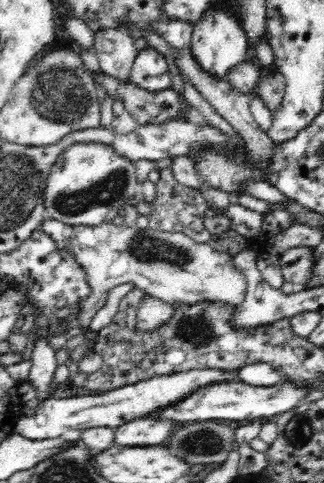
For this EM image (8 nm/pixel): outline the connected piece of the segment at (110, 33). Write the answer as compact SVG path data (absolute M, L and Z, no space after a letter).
M101 29L95 33L94 52L102 73L121 83L130 81L133 63L140 53L126 29Z

